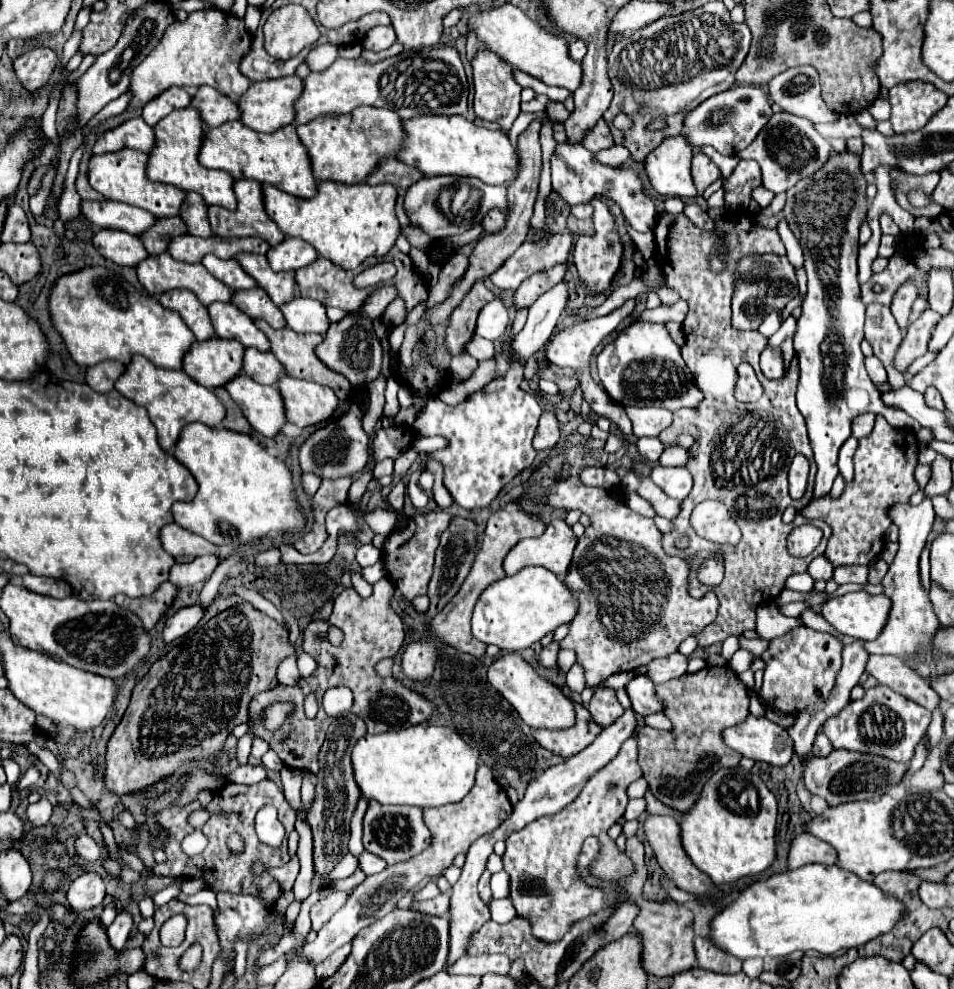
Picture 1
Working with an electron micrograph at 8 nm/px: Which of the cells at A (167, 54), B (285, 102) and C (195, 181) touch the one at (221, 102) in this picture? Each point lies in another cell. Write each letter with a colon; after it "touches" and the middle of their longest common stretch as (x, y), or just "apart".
A: touches (218, 91)
B: touches (238, 110)
C: touches (199, 114)

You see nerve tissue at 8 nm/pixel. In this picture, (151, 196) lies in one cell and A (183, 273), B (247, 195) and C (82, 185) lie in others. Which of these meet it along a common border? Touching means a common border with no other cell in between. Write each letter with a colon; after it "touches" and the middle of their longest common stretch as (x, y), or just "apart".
A: apart
B: apart
C: touches (94, 189)

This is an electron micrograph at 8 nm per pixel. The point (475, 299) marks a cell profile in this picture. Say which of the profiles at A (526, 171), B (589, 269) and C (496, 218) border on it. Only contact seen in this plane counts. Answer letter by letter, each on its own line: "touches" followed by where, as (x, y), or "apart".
A: touches (466, 293)
B: apart
C: apart

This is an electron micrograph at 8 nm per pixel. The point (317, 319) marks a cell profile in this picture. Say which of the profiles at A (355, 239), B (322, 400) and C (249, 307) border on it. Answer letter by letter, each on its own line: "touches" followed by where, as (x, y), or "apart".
A: apart
B: apart
C: touches (283, 316)

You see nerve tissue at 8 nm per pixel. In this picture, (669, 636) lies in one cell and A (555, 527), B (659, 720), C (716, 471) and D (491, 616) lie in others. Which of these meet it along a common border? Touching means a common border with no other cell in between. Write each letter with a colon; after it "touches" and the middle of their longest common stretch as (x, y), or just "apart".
A: touches (571, 558)
B: apart
C: touches (681, 559)
D: touches (574, 596)

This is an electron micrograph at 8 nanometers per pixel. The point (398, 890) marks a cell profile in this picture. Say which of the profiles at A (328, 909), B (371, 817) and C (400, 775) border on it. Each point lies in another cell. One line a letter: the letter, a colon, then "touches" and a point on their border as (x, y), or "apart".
A: touches (335, 912)
B: touches (420, 851)
C: touches (462, 797)

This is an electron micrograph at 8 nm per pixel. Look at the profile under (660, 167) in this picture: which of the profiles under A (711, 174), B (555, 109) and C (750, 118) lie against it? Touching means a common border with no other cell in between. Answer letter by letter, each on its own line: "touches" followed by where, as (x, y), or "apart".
A: touches (691, 174)
B: apart
C: touches (689, 143)

